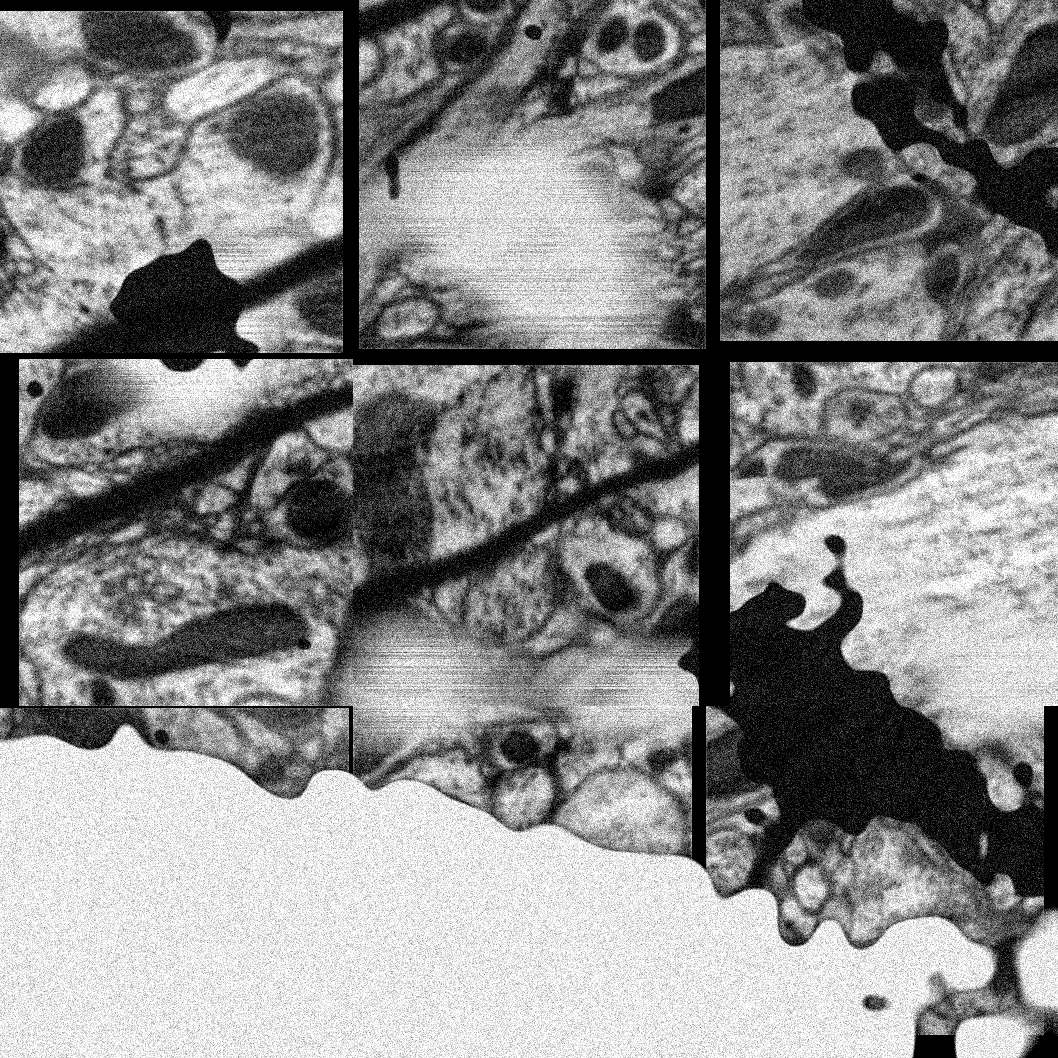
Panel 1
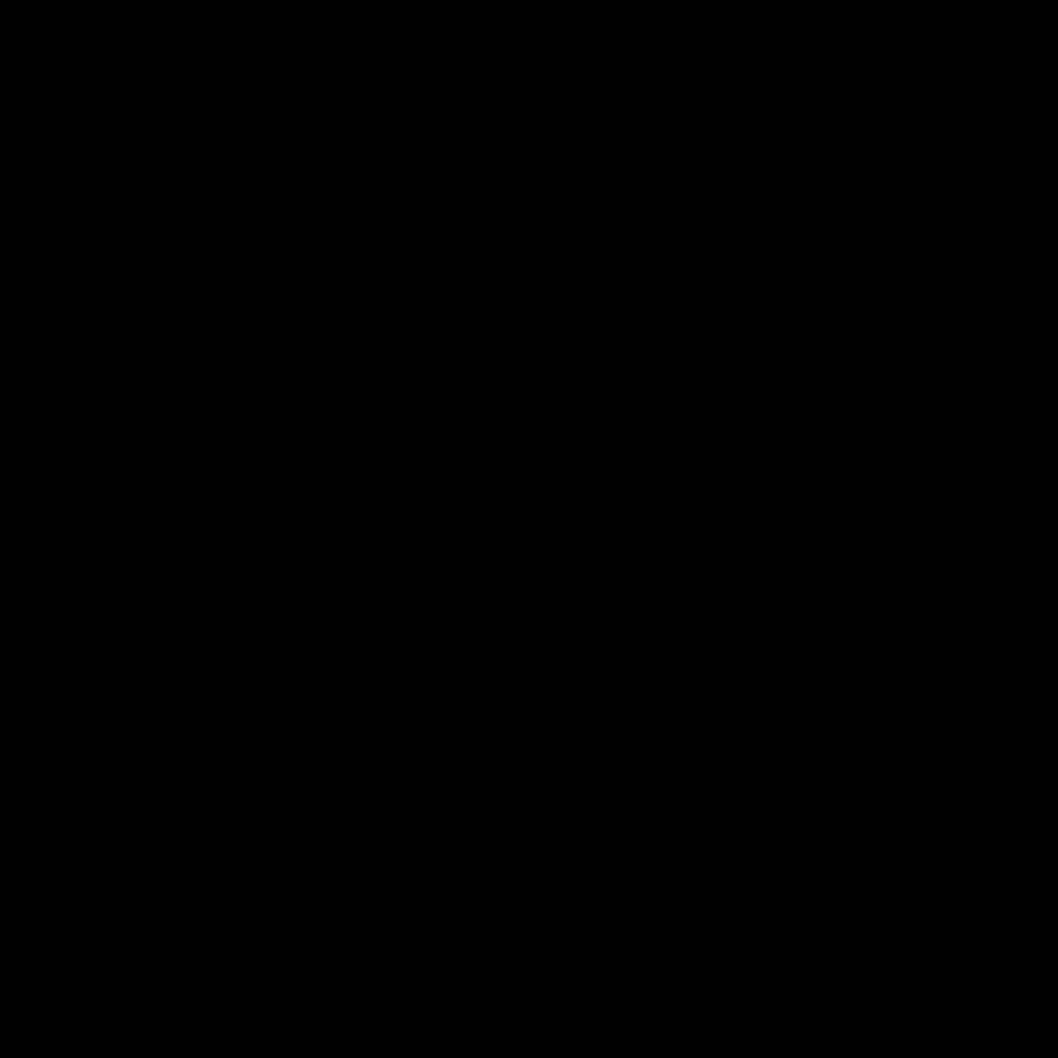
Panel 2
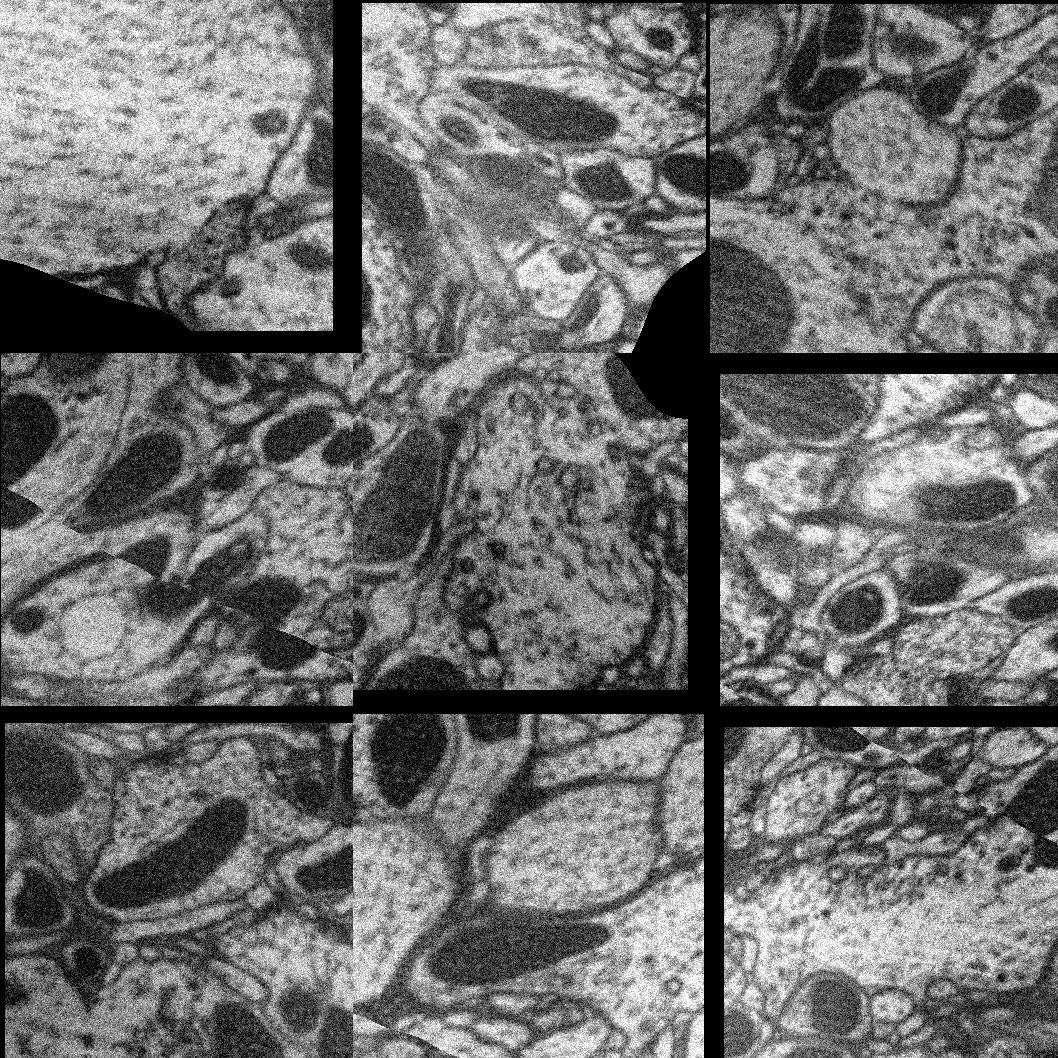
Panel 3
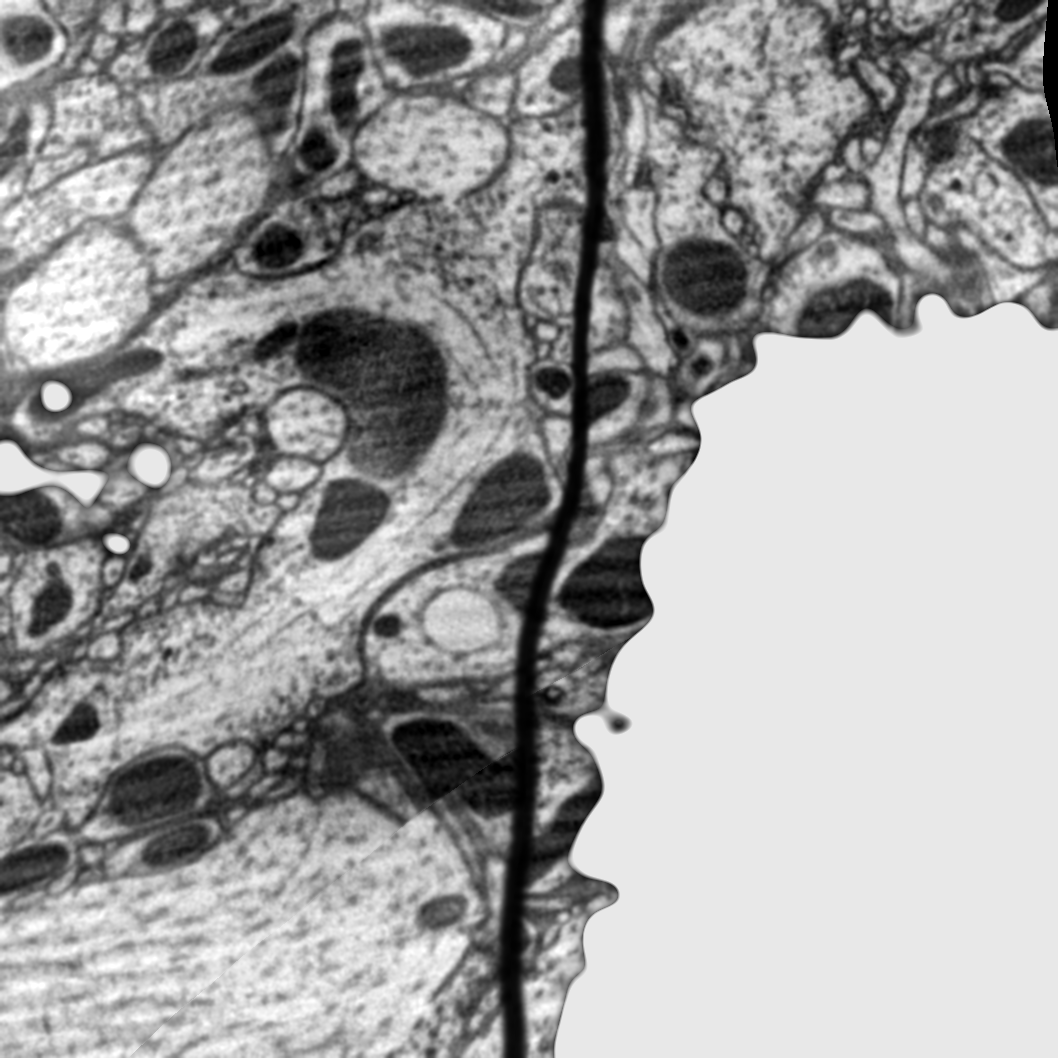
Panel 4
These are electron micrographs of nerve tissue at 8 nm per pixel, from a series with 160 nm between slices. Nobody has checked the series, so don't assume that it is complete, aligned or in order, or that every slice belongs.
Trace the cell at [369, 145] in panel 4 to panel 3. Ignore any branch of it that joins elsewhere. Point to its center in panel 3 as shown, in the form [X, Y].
[880, 139]

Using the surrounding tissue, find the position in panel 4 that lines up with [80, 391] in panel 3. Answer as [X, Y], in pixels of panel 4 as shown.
[409, 456]

